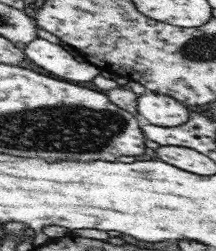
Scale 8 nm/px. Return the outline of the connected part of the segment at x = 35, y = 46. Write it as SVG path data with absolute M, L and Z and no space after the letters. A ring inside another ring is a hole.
M39 36L26 44L24 52L38 67L72 83L90 82L101 72L98 66L86 61L82 63L76 61L60 44L54 44Z

